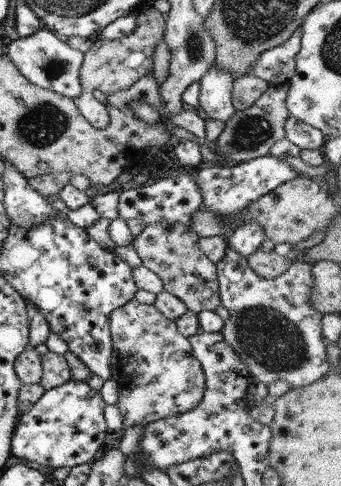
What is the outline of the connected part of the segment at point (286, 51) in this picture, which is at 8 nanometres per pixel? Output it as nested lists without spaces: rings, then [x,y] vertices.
[[[301,27],[288,41],[260,55],[248,75],[262,78],[272,85],[288,84],[295,74],[295,57],[301,48]]]

